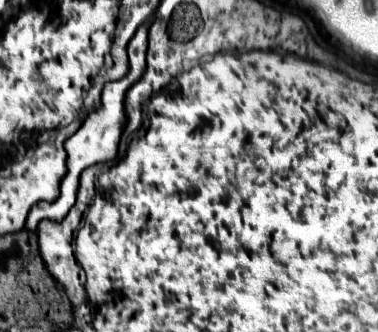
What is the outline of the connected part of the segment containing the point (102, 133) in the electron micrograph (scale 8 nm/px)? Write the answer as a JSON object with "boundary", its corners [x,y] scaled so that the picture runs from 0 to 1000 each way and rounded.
{"boundary":[[[381,66],[354,114],[344,120],[339,133],[339,181],[344,181],[344,211],[328,235],[307,241],[307,247],[286,247],[275,259],[275,277],[270,277],[270,325],[249,331],[243,343],[233,343],[233,355],[222,361],[222,373],[212,380],[212,392],[201,404],[190,404],[175,428],[169,428],[169,452],[180,464],[175,476],[175,524],[169,536],[159,542],[159,590],[143,602],[143,608],[95,608],[85,620],[85,633],[74,639],[74,657],[69,657],[69,693],[90,699],[101,669],[127,657],[127,663],[148,663],[159,669],[180,633],[196,620],[201,608],[201,572],[206,572],[206,536],[212,536],[212,518],[233,500],[249,500],[249,494],[265,494],[265,488],[286,488],[307,470],[312,458],[312,428],[317,428],[317,404],[323,404],[323,386],[328,386],[328,367],[333,367],[333,343],[328,343],[328,289],[333,289],[333,271],[365,247],[386,211],[386,151],[392,151],[392,66]]]}

